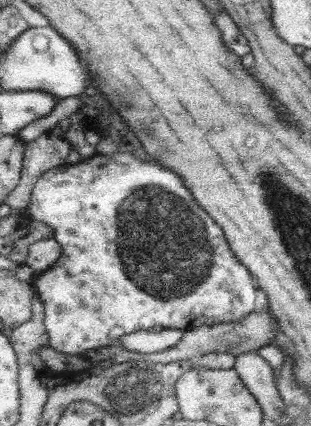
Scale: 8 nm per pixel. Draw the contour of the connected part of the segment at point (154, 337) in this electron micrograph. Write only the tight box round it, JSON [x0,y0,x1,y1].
[117,328,185,353]

